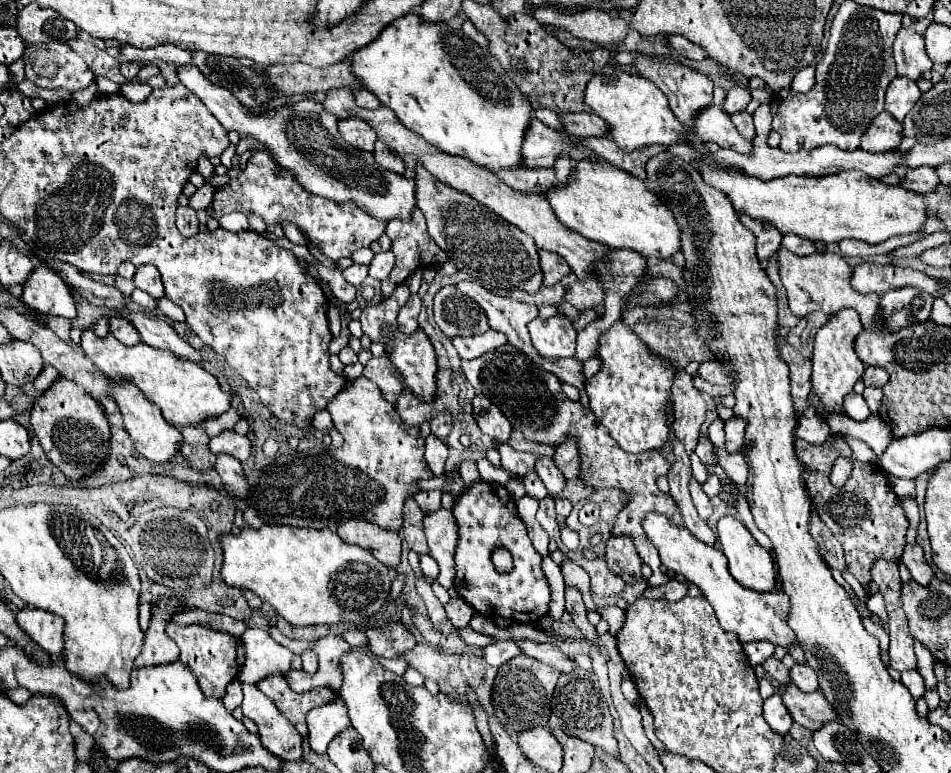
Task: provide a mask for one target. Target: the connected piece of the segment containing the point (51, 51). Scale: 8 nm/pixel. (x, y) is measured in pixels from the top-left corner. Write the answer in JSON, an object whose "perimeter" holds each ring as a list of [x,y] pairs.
{"perimeter":[[[42,43],[26,45],[24,69],[26,69],[26,79],[30,79],[34,85],[46,87],[46,89],[64,87],[68,91],[80,91],[80,89],[86,89],[92,83],[96,83],[96,77],[86,67],[82,57],[70,45],[66,45],[66,43],[58,43],[58,49],[56,49],[56,45],[48,47],[48,45],[42,45]]]}

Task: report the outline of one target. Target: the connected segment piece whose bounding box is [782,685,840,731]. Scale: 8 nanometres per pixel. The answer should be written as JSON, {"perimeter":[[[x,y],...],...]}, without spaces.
{"perimeter":[[[788,685],[782,691],[782,699],[784,699],[784,705],[788,707],[792,719],[810,731],[818,731],[818,727],[822,727],[826,723],[840,721],[838,713],[834,713],[834,707],[830,707],[830,703],[822,695],[822,691],[804,693],[804,691],[798,691],[798,687]]]}

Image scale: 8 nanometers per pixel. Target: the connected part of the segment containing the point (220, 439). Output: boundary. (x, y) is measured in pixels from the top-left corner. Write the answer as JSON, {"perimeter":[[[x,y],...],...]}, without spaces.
{"perimeter":[[[230,429],[222,431],[216,437],[212,437],[208,447],[210,447],[210,451],[214,455],[222,455],[222,453],[224,455],[232,455],[232,457],[236,457],[242,463],[250,457],[250,441],[248,441],[248,437],[238,435],[234,431],[230,431]]]}

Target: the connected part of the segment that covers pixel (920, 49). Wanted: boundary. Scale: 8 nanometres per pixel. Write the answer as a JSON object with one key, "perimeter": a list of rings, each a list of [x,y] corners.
{"perimeter":[[[902,27],[894,39],[894,61],[898,75],[918,79],[920,73],[932,69],[932,61],[924,49],[924,37],[910,27]]]}

